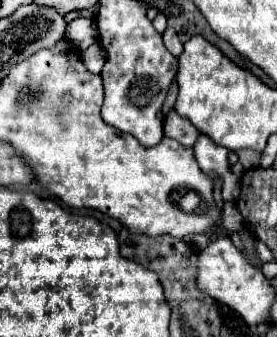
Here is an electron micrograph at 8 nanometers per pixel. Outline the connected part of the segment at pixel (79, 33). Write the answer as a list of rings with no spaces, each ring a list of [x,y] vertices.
[[[75,18],[67,22],[65,28],[65,40],[69,40],[73,46],[77,46],[81,52],[87,50],[91,44],[95,44],[95,24],[87,18]]]

